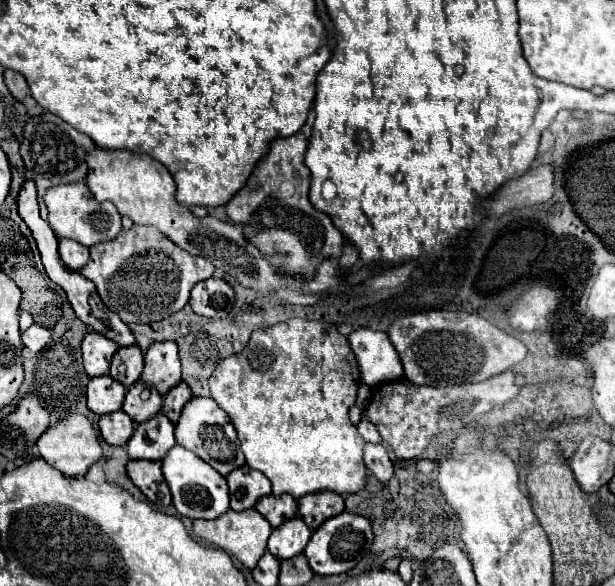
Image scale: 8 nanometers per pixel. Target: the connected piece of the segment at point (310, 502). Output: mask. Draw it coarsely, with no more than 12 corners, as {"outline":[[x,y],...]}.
{"outline":[[328,491],[298,501],[300,517],[316,531],[344,511],[344,499]]}

